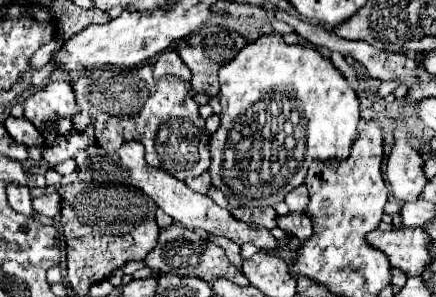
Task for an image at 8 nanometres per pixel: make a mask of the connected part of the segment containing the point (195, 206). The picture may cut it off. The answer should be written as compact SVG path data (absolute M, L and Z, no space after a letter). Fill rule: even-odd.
M140 141L124 143L124 147L120 147L120 151L116 151L116 153L106 153L100 145L92 143L86 149L80 149L76 153L74 161L76 161L78 169L88 171L94 181L128 183L128 185L144 191L148 197L152 197L156 201L158 207L164 209L164 213L168 213L174 219L174 223L178 223L186 229L204 229L206 233L228 237L238 245L254 243L260 249L274 249L278 245L278 241L270 235L268 229L258 227L258 225L248 225L248 223L242 223L242 221L234 219L228 209L218 207L210 197L192 191L188 185L184 185L184 181L176 179L174 175L170 175L166 171L160 171L156 167L150 167L144 159L144 145Z

